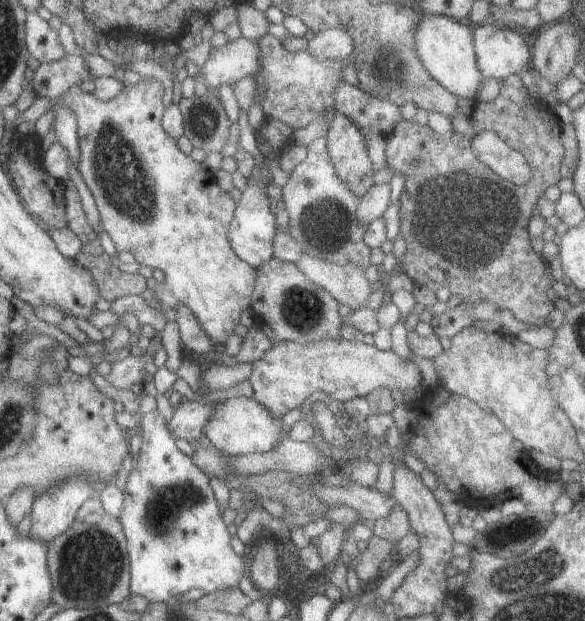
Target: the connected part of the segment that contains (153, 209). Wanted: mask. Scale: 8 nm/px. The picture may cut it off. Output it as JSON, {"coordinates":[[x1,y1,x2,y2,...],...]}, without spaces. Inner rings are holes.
{"coordinates":[[152,76,142,77,141,82,137,84,124,85,124,87,115,95,111,100,106,100,101,102,97,100,95,96,91,93,83,92,79,85,75,89,61,94,59,98,56,98,57,102,65,108,69,108,76,118,76,133,77,133,77,164,76,169,79,171,83,182,89,189,91,196,94,198,96,209,99,213,100,225,102,230,104,230,117,253,121,251,130,252,135,259,135,262,138,262,139,265,149,266,151,269,159,269,163,272,164,282,155,283,148,282,148,286,151,287,155,294,151,296,155,300,155,306,149,308,143,298,139,295,124,295,115,299,109,304,109,311,113,314,118,314,122,316,127,312,127,314,133,314,135,320,142,326,144,324,149,324,151,328,155,330,161,330,166,320,164,319,163,312,167,308,175,308,179,304,185,304,189,310,193,313,193,316,197,319,201,330,205,332,205,336,209,336,209,340,213,342,213,348,211,352,217,352,217,350,223,350,225,341,232,333,233,328,239,322,239,315,245,308,250,308,250,296,253,292,253,284,255,282,255,269,251,268,249,264,245,264,242,260,239,260,231,248,229,248,229,243,227,242,227,228,230,220,232,219,232,214,236,205,234,193,222,192,222,190,217,186,214,175,207,169,203,169,200,163,191,159,189,155,181,153,177,149,177,141,174,138,171,138,168,134,163,132,163,129,160,125,160,120,166,105,163,104,163,91,166,88,166,82,155,79]]}

